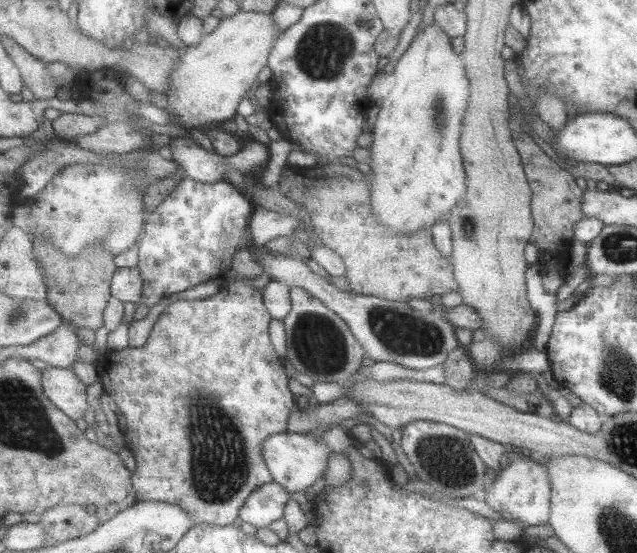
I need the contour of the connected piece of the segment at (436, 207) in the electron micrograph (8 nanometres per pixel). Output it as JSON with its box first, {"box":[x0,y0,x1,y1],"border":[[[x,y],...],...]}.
{"box":[367,21,469,231],"border":[[[433,21],[430,25],[424,26],[412,38],[412,42],[407,49],[403,51],[397,62],[392,63],[392,74],[376,74],[373,77],[372,84],[367,87],[368,94],[371,99],[375,99],[379,103],[379,111],[377,111],[376,120],[373,123],[373,130],[370,133],[372,141],[369,149],[372,151],[372,160],[367,163],[372,169],[372,193],[371,193],[371,207],[373,211],[373,219],[382,226],[387,226],[393,231],[419,231],[429,230],[430,225],[437,221],[446,221],[447,217],[451,215],[456,201],[463,195],[465,191],[465,178],[462,168],[462,159],[460,154],[460,129],[462,117],[466,110],[466,105],[469,97],[469,83],[465,77],[463,63],[458,53],[453,50],[451,46],[450,37]]]}

